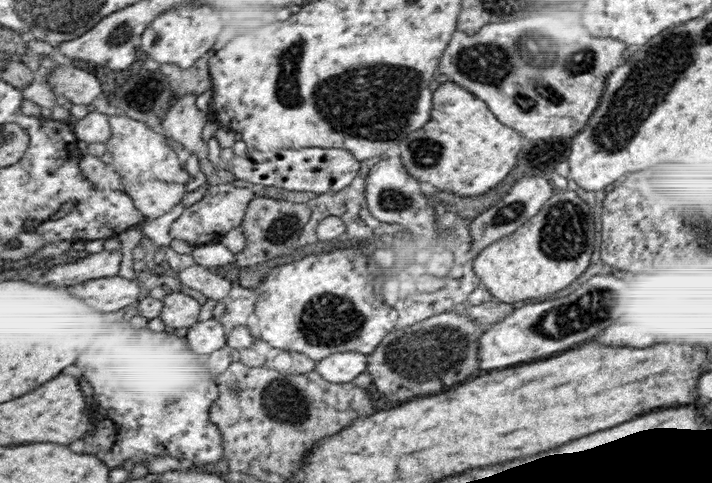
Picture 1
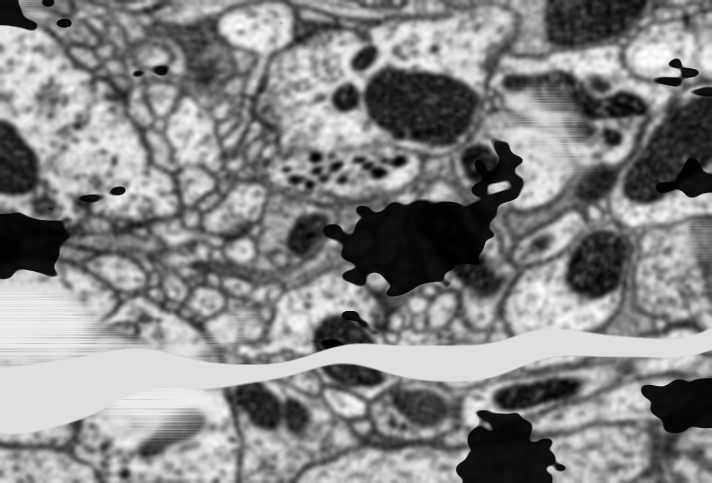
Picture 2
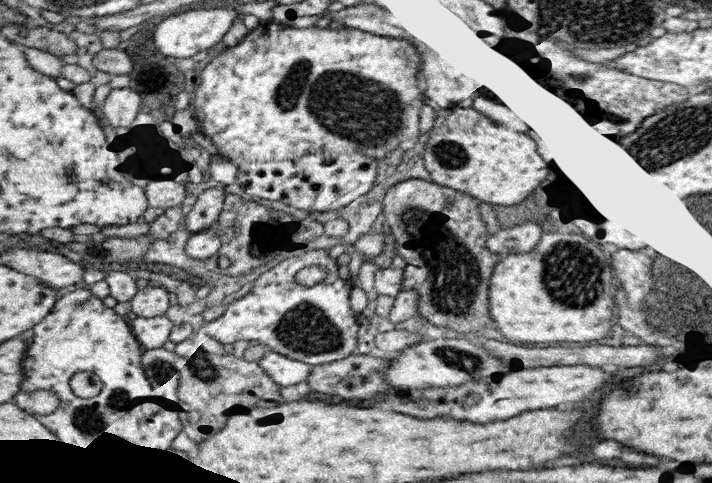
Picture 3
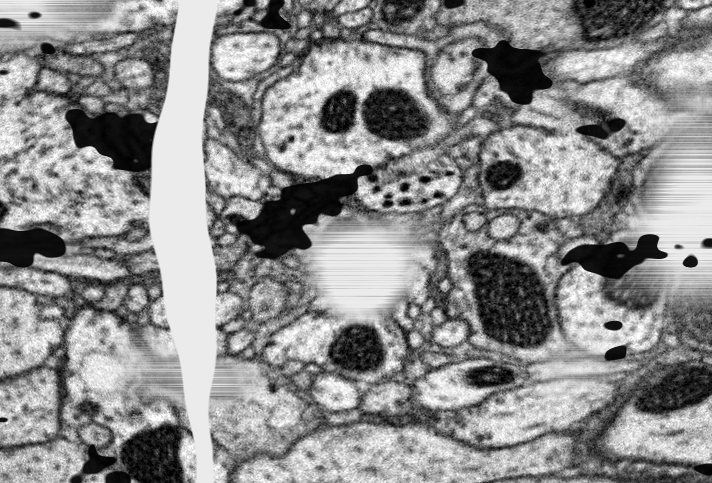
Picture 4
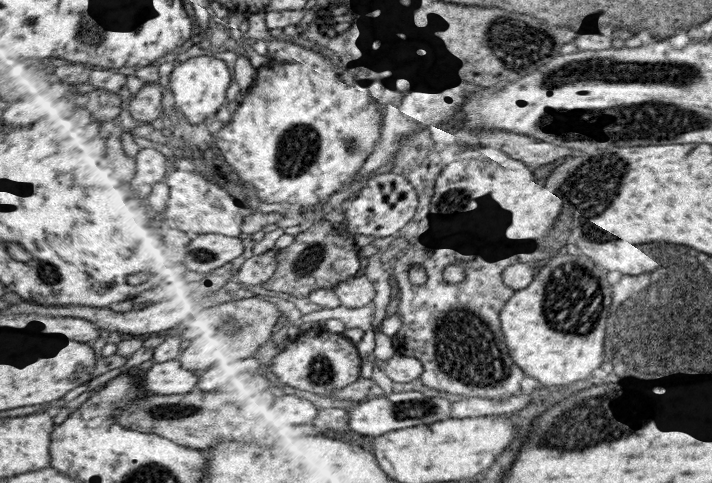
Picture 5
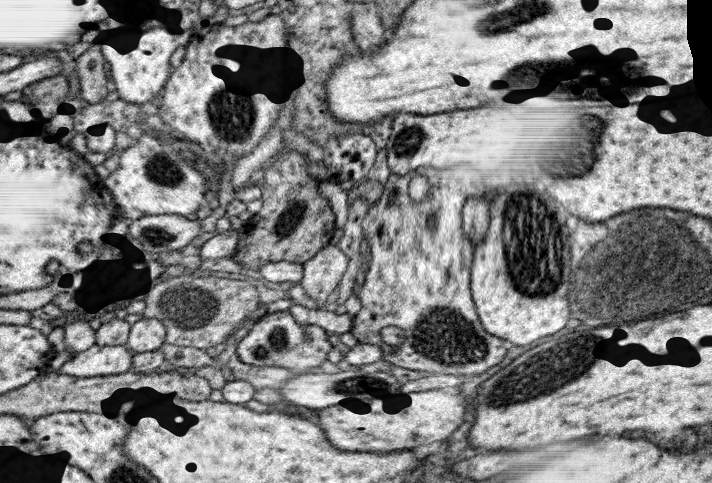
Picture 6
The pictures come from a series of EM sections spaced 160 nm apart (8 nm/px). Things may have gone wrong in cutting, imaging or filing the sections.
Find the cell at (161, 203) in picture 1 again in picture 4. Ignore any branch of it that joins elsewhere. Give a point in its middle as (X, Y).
(240, 215)

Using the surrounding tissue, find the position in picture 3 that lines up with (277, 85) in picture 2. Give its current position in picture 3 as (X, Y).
(217, 90)

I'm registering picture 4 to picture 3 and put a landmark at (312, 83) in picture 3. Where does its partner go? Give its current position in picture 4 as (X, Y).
(363, 98)

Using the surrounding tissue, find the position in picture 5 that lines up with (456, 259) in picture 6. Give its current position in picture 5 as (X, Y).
(492, 298)

